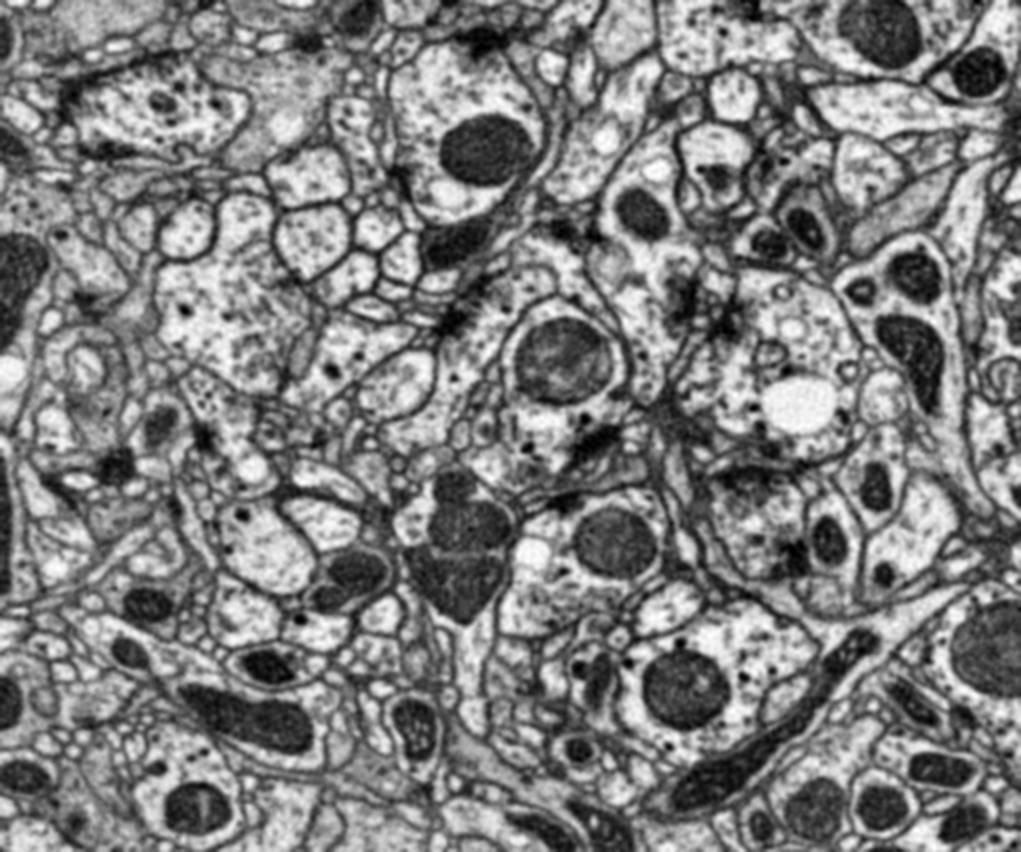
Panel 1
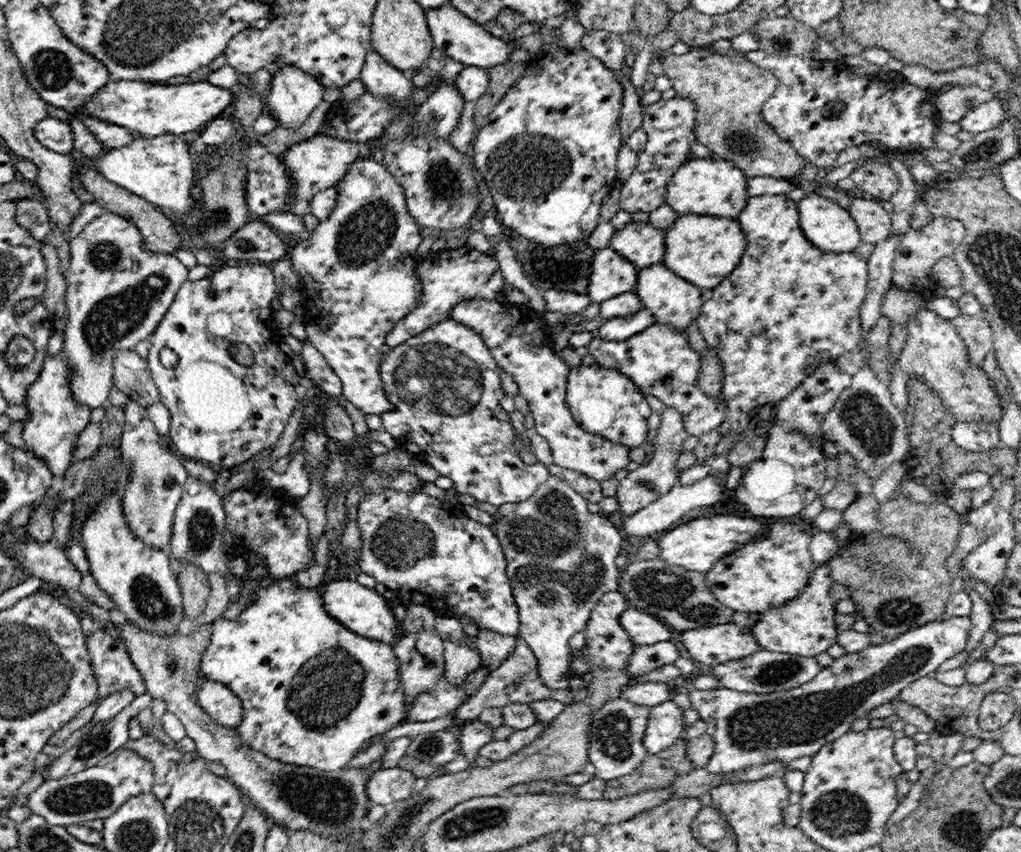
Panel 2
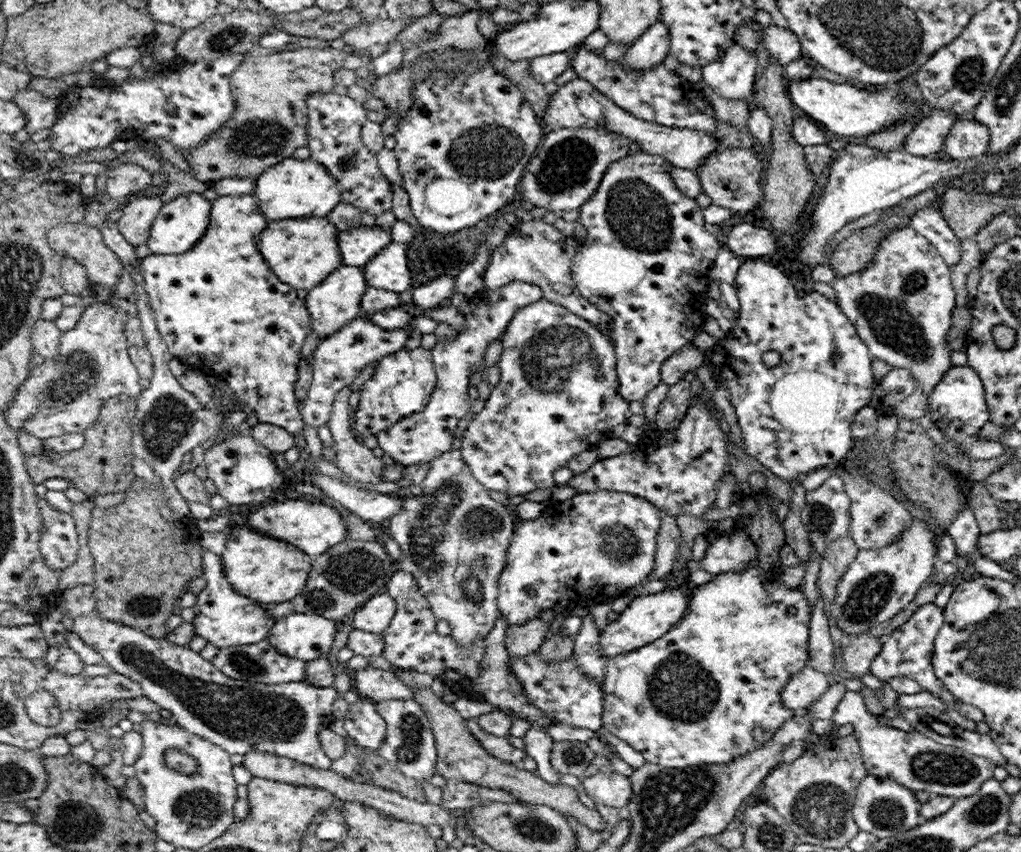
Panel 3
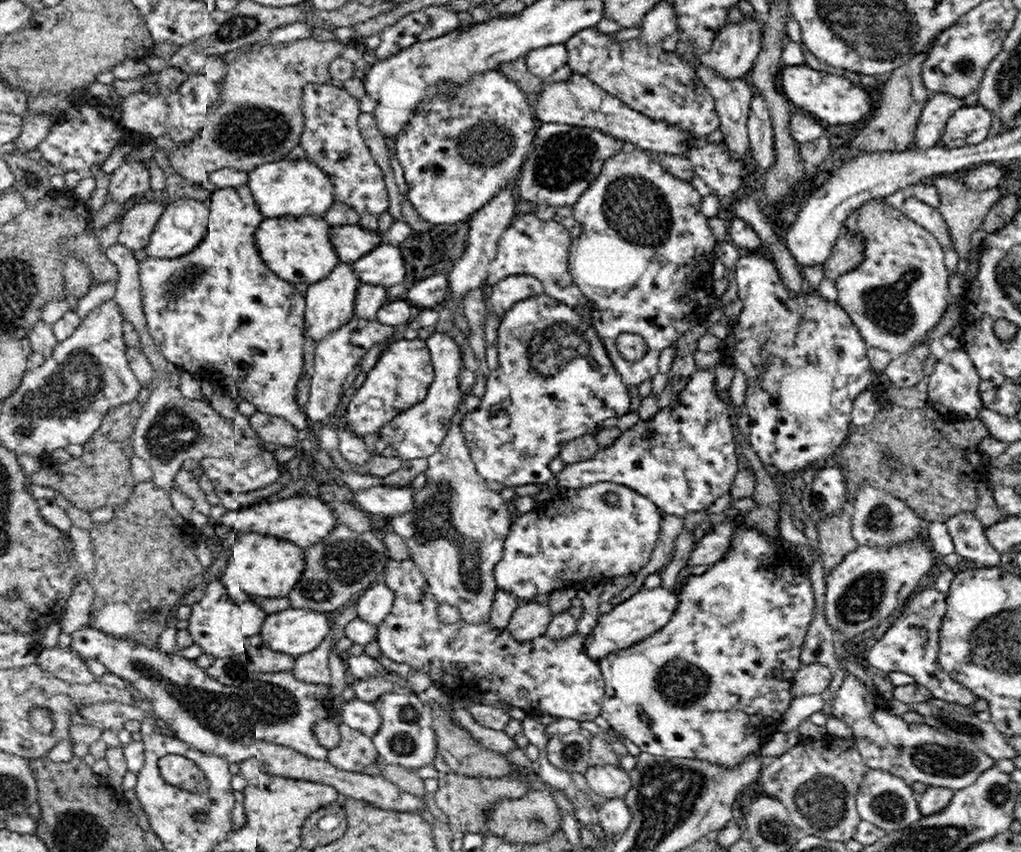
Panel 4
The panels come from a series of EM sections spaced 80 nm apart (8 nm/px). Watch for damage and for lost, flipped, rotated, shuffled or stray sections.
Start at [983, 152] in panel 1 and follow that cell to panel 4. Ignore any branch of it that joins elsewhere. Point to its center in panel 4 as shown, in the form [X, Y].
[970, 126]

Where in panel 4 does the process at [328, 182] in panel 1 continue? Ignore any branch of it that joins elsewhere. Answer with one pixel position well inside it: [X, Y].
[299, 188]

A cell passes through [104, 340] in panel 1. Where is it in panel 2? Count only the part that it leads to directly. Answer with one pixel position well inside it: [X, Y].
[974, 330]

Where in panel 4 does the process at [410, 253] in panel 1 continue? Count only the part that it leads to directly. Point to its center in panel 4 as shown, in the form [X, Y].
[385, 267]

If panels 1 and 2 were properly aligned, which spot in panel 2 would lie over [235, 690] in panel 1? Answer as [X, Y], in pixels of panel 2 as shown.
[801, 696]

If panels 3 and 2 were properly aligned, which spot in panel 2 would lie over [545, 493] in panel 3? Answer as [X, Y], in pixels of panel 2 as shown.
[467, 501]

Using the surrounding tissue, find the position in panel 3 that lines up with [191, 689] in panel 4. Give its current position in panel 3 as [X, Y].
[191, 681]

